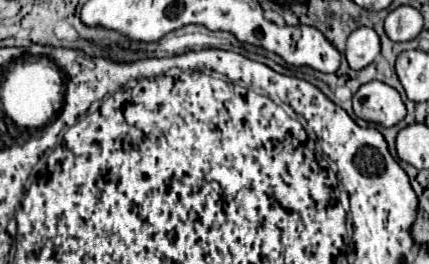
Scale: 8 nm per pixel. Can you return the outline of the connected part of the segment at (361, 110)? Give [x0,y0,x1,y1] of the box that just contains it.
[353,81,405,127]

